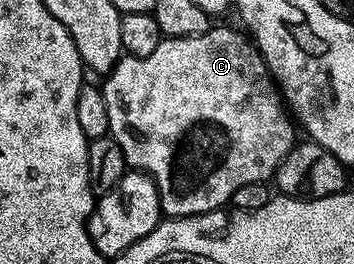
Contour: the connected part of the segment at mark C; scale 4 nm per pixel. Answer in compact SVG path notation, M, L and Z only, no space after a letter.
M212 25L209 26L206 33L198 37L161 38L158 49L154 49L150 57L134 57L125 54L103 80L102 90L106 101L106 117L110 117L108 130L111 137L114 141L118 141L118 145L122 145L122 153L126 157L129 168L143 171L152 178L158 189L161 212L165 216L181 219L221 210L225 205L230 204L231 195L237 192L242 185L250 185L254 182L267 184L275 176L278 165L286 157L286 153L290 153L290 149L297 142L298 136L292 132L293 120L286 110L286 104L277 88L275 79L268 71L266 61L261 57L260 50L256 48L251 38L243 30L240 31L235 31L232 27Z

